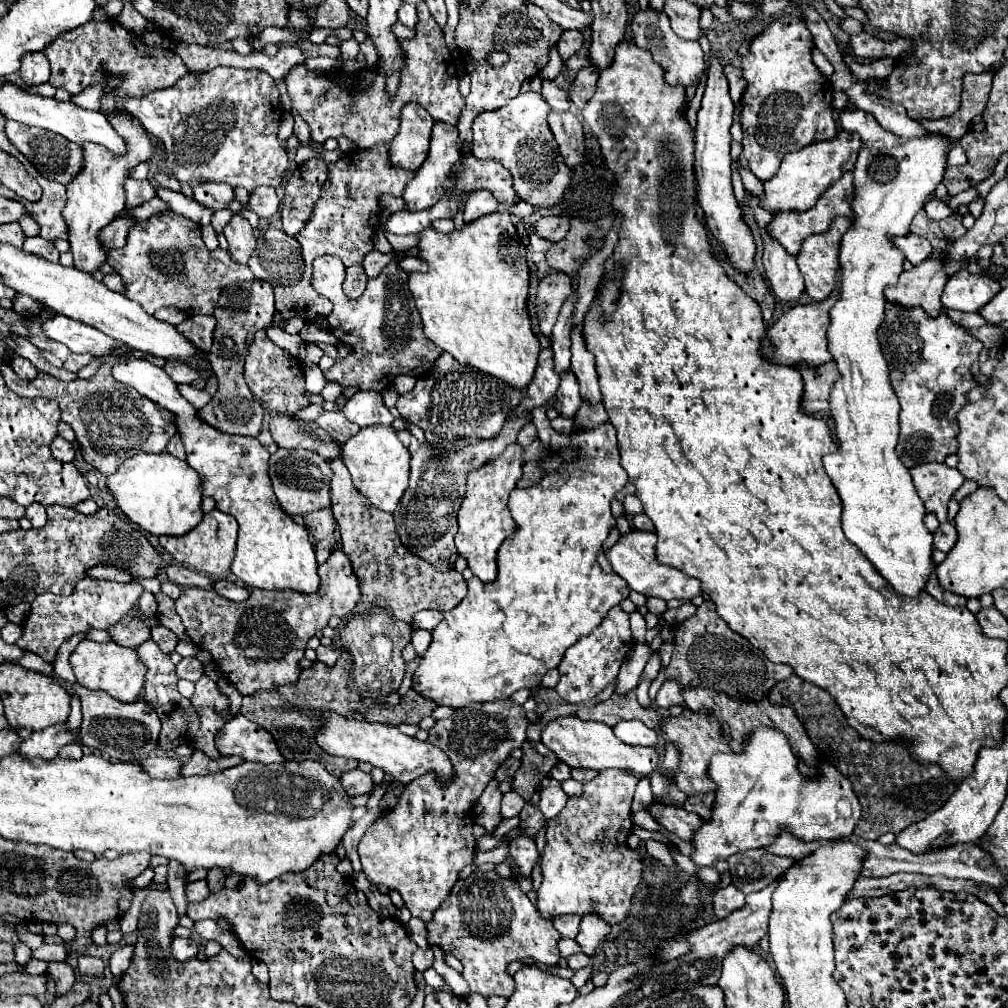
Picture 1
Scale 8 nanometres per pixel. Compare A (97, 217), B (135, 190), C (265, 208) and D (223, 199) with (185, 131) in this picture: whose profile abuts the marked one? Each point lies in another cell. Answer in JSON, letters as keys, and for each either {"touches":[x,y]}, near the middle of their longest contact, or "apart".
{"A":{"touches":[139,121]},"B":"apart","C":{"touches":[262,185]},"D":{"touches":[214,182]}}

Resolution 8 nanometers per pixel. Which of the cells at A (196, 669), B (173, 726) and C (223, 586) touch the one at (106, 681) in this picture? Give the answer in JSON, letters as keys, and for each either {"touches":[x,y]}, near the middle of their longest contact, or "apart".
{"A":"apart","B":{"touches":[144,672]},"C":"apart"}

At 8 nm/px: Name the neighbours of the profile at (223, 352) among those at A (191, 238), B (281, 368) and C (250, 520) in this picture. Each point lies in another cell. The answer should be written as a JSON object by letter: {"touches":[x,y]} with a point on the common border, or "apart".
{"A":{"touches":[226,289]},"B":{"touches":[243,368]},"C":{"touches":[221,430]}}

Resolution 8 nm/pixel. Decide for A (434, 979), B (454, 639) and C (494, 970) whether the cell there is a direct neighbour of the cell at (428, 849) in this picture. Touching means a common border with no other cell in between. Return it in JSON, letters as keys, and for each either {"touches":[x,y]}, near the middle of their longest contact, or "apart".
{"A":"apart","B":{"touches":[482,702]},"C":{"touches":[443,901]}}

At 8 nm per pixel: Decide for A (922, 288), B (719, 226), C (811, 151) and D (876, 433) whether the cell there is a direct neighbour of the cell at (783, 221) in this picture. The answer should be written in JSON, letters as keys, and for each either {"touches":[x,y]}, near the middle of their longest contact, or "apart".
{"A":"apart","B":"apart","C":{"touches":[818,200]},"D":{"touches":[853,195]}}

